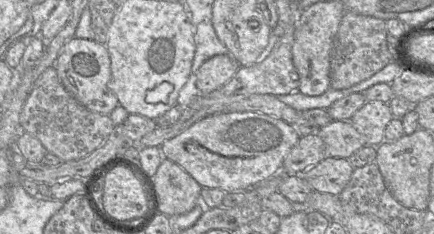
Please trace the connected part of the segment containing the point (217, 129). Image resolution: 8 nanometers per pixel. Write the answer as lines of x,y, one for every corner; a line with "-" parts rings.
230,112
230,113
221,113
215,114
203,119
200,119
188,129
183,131
181,134
166,140
162,143
161,149
165,155
165,157
180,167
182,167
188,174
190,174
203,188
220,188
225,192
234,192
234,191
245,191
246,189
250,189
253,185
258,182
265,180
275,174
279,173
282,169
282,165
292,148
298,143
300,140
299,134
296,132
294,127
285,121
263,114
259,112

